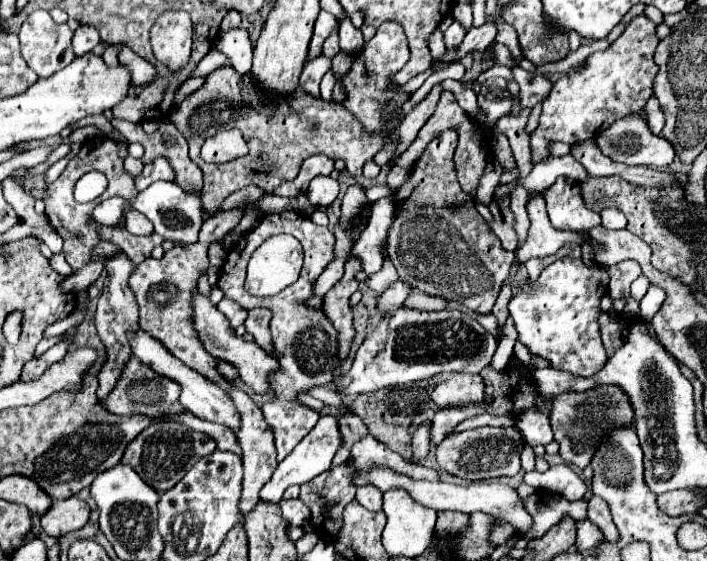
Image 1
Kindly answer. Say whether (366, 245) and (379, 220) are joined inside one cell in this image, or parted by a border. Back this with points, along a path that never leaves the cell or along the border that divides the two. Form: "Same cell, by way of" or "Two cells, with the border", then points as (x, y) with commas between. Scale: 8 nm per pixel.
Same cell, by way of (372, 232)

